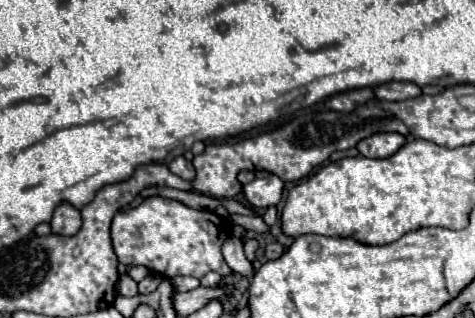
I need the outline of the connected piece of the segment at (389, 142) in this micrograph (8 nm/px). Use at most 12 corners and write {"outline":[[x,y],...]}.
{"outline":[[376,133],[356,149],[364,157],[390,157],[406,139],[400,133]]}

